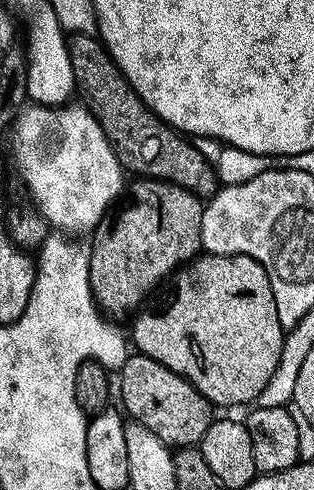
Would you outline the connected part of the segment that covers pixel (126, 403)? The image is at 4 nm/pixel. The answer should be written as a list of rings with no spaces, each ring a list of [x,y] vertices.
[[[141,354],[127,355],[120,375],[123,404],[121,407],[131,421],[148,425],[152,434],[169,444],[171,449],[201,445],[208,426],[216,419],[216,412],[210,400],[202,396],[185,376],[176,374],[168,366]]]

